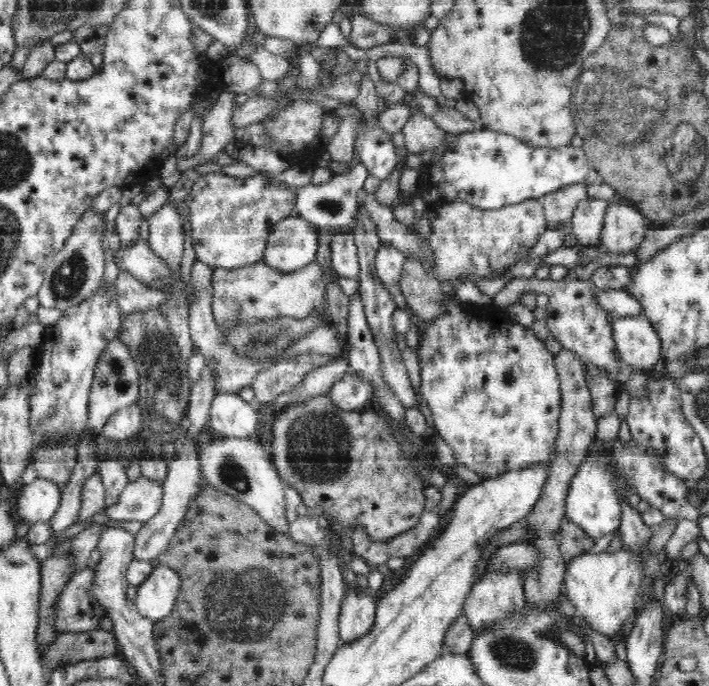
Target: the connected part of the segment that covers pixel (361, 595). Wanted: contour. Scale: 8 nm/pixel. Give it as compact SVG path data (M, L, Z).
M346 588L340 610L339 638L342 644L354 642L368 634L376 618L376 596L360 590L349 592Z

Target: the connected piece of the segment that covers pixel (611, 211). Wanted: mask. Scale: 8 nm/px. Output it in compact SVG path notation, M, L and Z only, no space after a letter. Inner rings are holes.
M623 202L610 204L604 220L600 248L614 254L634 251L644 240L648 229L646 218Z

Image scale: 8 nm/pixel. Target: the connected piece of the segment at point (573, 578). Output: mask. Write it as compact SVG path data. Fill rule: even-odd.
M621 547L618 552L601 551L597 554L580 553L567 562L563 581L567 596L576 607L576 617L587 623L605 638L614 638L622 624L627 624L629 617L636 610L636 596L642 584L644 557Z

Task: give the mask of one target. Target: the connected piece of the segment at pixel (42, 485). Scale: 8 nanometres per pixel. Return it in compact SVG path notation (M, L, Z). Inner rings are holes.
M37 478L30 484L23 484L15 498L13 510L23 522L30 525L46 522L58 511L60 499L63 498L62 486L52 480Z

